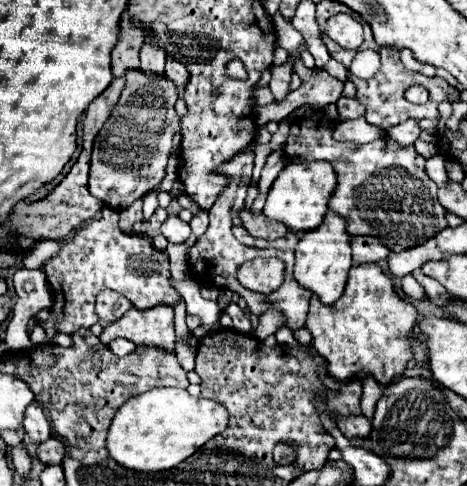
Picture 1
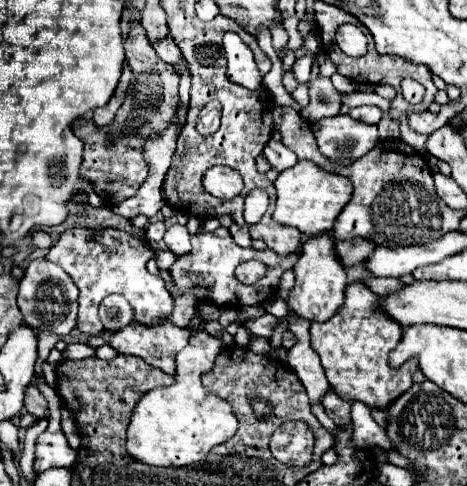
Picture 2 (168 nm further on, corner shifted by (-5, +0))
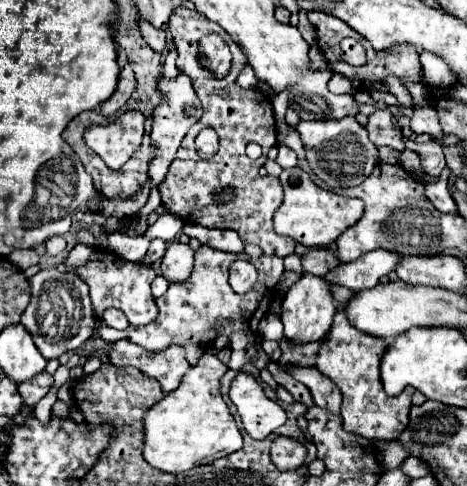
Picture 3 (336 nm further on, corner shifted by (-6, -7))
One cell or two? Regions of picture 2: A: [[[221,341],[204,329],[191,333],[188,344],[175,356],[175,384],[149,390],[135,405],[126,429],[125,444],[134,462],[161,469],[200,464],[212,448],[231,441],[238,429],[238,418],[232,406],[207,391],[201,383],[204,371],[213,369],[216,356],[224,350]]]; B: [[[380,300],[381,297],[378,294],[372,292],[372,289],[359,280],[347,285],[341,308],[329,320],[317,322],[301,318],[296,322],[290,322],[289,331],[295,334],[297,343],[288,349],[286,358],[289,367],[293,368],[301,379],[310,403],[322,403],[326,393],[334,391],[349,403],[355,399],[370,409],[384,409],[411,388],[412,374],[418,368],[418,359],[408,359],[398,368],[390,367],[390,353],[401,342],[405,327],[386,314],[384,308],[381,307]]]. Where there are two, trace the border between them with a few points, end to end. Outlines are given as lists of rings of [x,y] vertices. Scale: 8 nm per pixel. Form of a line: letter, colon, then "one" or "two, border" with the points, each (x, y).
A: one
B: two, border (310, 321), (308, 327), (310, 345), (319, 358), (326, 375), (326, 380), (332, 390)

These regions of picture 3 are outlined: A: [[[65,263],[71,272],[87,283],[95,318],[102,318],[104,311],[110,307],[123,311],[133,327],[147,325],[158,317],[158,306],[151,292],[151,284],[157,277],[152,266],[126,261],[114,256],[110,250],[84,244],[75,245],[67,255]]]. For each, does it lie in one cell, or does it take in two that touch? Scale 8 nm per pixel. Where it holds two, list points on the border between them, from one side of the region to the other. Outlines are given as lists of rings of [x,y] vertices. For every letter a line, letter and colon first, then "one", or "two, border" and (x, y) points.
A: one

